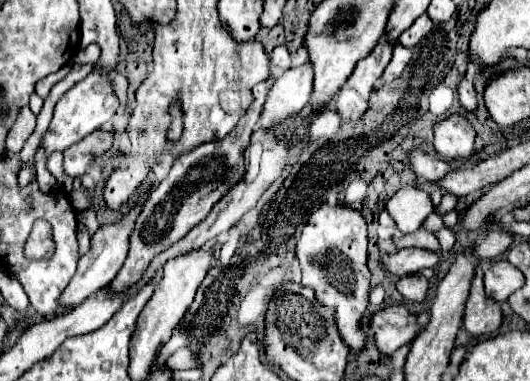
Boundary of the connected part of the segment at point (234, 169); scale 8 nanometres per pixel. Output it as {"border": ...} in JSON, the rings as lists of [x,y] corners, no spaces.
{"border":[[[271,74],[265,82],[261,82],[253,88],[253,94],[255,94],[253,106],[247,110],[247,114],[239,120],[239,124],[223,140],[205,142],[205,144],[197,146],[193,152],[175,160],[173,168],[165,176],[165,180],[161,180],[159,186],[149,194],[149,200],[145,202],[143,212],[137,218],[135,230],[131,234],[131,246],[129,246],[127,260],[125,260],[123,268],[119,270],[117,278],[111,282],[113,290],[127,290],[129,286],[133,286],[133,282],[137,282],[141,278],[141,274],[145,274],[153,256],[167,250],[171,244],[179,242],[243,178],[243,174],[245,174],[243,152],[249,146],[251,132],[255,130],[255,124],[261,114],[261,106],[265,102],[265,96],[273,82],[275,82],[275,78]]]}

